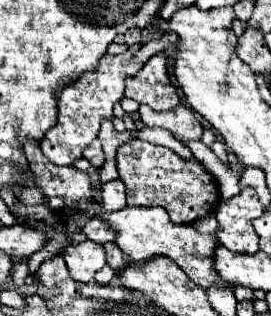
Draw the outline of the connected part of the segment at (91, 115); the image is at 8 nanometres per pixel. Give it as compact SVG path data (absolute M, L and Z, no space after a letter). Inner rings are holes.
M148 46L146 52L142 50L138 54L104 54L94 72L84 72L76 82L66 86L58 98L58 122L54 128L46 132L46 136L40 142L42 152L58 166L70 166L72 162L80 160L84 148L98 136L102 120L110 120L114 104L124 98L124 80L136 74L144 66L148 56L154 54L156 52Z

